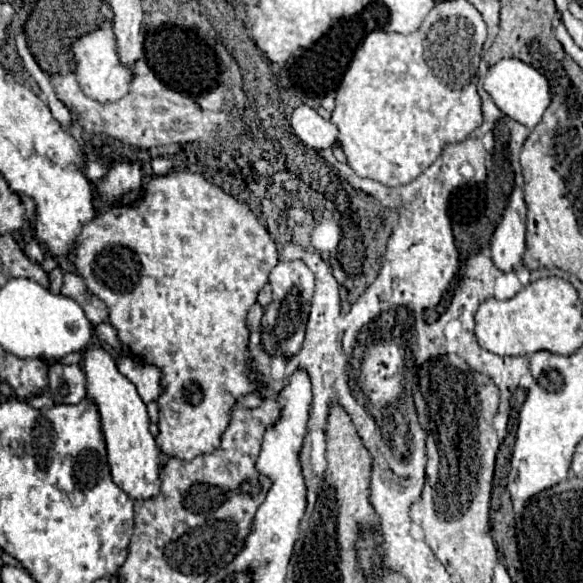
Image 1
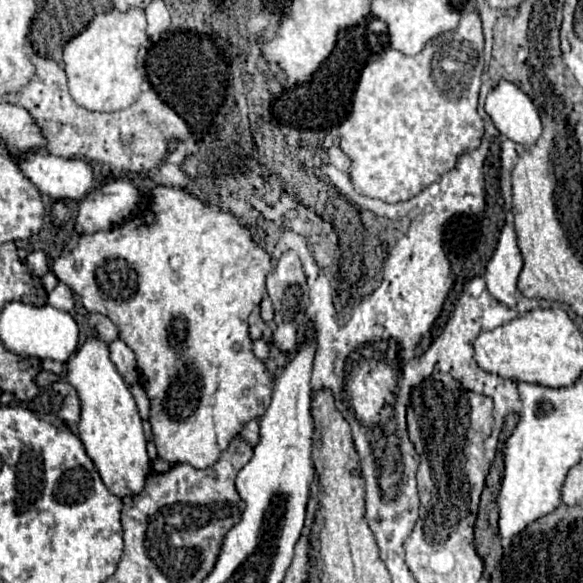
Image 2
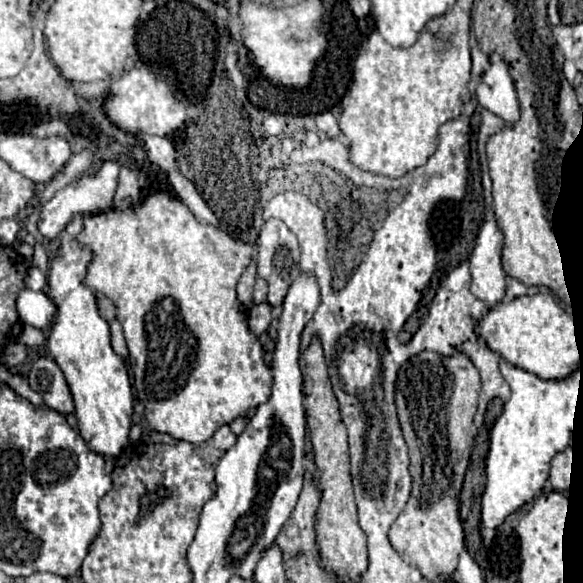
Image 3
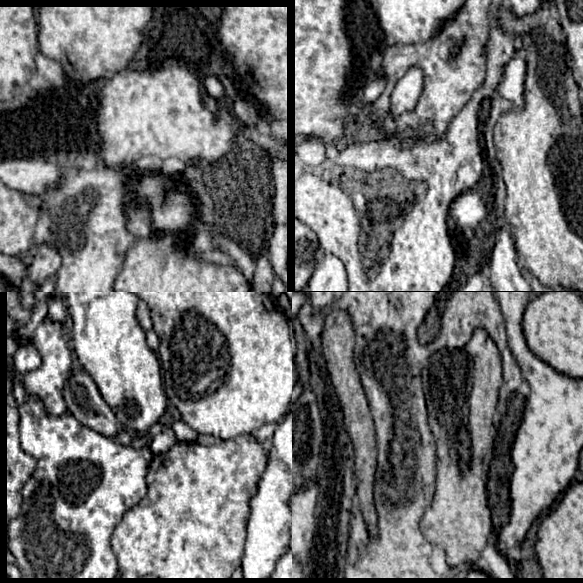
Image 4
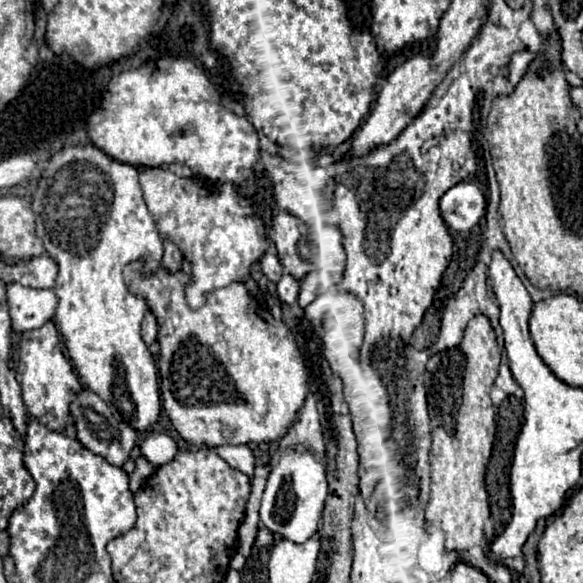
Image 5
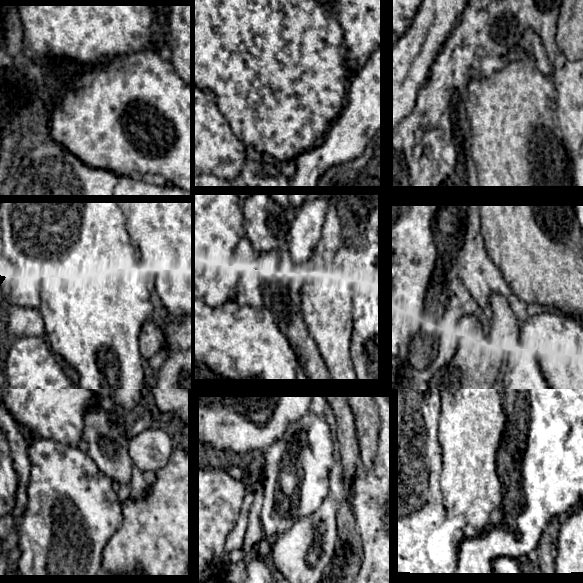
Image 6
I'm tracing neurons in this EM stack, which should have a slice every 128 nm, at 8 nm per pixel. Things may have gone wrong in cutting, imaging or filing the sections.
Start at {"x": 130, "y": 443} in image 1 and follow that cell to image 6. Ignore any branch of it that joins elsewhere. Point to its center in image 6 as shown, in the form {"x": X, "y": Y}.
{"x": 61, "y": 224}

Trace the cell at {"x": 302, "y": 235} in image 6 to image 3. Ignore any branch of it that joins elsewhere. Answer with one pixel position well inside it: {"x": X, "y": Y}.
{"x": 258, "y": 483}

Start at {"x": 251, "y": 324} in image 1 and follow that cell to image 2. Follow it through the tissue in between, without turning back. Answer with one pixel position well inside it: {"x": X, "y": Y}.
{"x": 256, "y": 325}

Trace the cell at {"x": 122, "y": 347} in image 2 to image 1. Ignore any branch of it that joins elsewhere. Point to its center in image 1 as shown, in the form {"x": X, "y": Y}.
{"x": 109, "y": 334}

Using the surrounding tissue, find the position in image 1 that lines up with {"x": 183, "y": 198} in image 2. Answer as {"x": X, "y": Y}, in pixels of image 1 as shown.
{"x": 185, "y": 184}

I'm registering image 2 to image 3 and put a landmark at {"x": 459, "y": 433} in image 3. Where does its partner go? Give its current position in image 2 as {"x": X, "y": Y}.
{"x": 474, "y": 453}

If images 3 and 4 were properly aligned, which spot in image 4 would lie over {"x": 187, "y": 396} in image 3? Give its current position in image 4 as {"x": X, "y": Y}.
{"x": 217, "y": 398}

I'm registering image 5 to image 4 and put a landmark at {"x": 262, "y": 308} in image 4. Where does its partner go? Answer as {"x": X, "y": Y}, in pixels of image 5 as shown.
{"x": 256, "y": 319}

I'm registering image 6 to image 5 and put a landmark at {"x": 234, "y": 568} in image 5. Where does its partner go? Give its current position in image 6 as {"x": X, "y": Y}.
{"x": 240, "y": 576}

